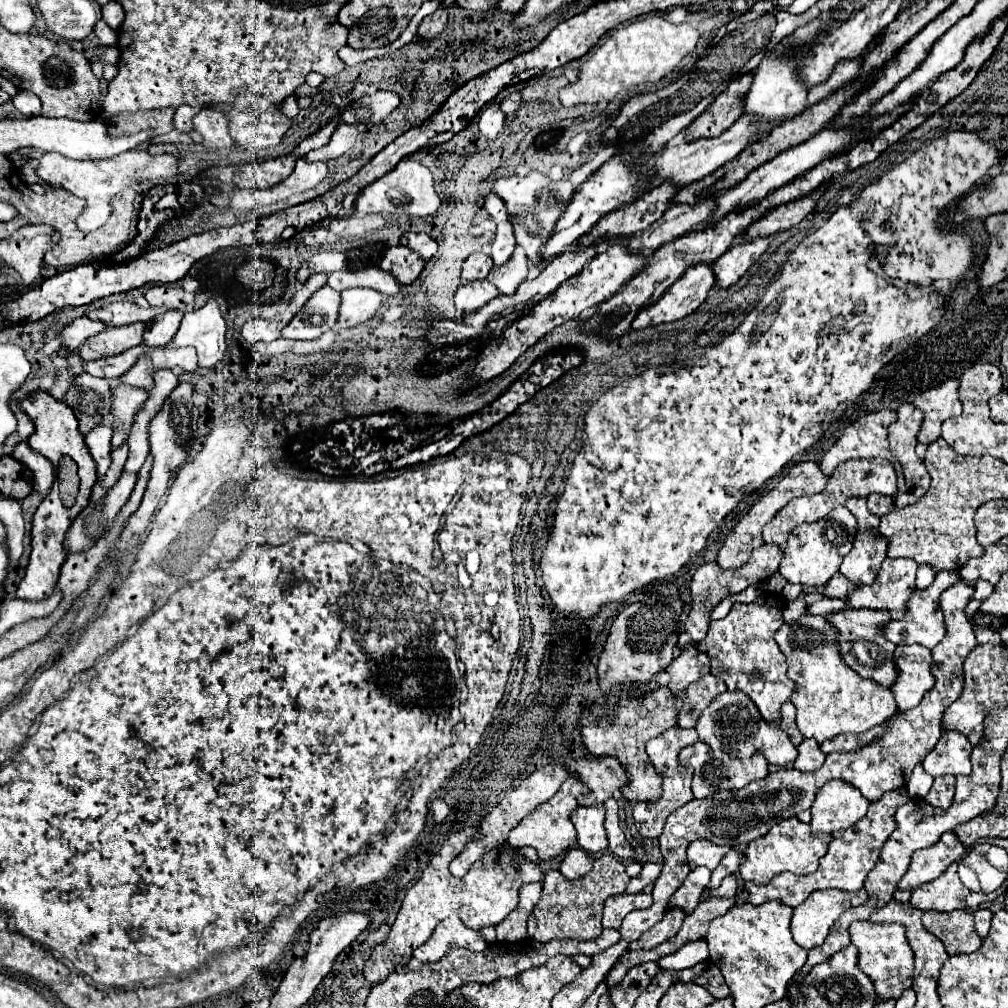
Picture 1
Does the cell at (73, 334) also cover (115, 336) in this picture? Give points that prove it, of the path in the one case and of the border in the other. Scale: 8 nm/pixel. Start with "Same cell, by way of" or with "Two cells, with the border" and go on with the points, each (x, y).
Two cells, with the border (79, 353), (88, 339), (91, 339), (94, 335), (99, 335), (102, 331), (107, 331), (109, 327)

